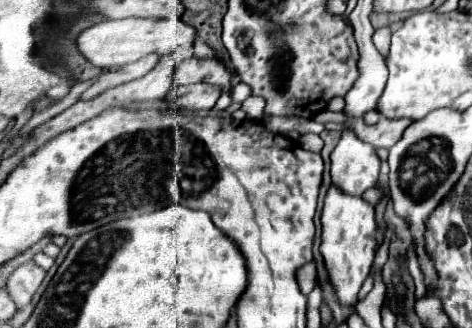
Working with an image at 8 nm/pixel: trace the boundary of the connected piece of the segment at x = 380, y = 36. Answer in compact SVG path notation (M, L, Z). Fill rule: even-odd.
M376 29L376 33L374 33L374 45L376 45L376 49L382 53L382 55L386 55L386 51L388 51L388 47L390 47L390 29Z

